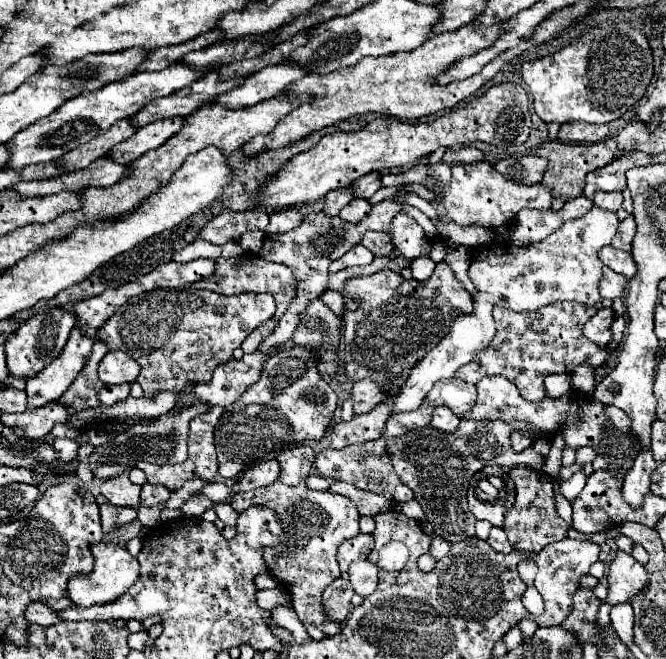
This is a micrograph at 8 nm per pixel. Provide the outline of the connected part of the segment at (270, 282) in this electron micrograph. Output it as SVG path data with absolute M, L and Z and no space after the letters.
M242 254L238 258L218 258L218 272L214 272L214 276L210 280L200 280L198 284L194 284L194 288L206 288L206 290L212 290L212 292L218 292L218 294L242 294L242 292L254 292L254 294L262 294L262 292L268 292L274 296L274 302L276 302L276 314L266 322L266 324L260 324L244 342L242 342L242 350L244 352L254 352L254 348L260 346L260 342L264 338L268 338L278 320L284 316L288 304L294 300L296 296L296 278L294 278L294 272L290 268L286 268L284 264L276 264L276 262L266 262L262 260L258 254Z

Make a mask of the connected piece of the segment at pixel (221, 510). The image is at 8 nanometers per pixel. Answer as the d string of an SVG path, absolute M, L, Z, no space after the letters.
M220 502L220 504L214 504L214 510L218 514L218 518L228 524L228 526L236 526L236 520L238 520L238 512L228 504L228 502Z

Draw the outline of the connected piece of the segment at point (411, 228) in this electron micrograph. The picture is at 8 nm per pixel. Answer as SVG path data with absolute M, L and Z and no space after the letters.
M398 212L392 218L392 226L388 230L396 250L406 258L406 260L416 260L422 256L428 256L432 250L432 244L440 240L440 236L428 236L422 226L410 218L406 212Z

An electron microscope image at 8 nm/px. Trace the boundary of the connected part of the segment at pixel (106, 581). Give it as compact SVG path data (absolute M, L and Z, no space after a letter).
M98 542L92 548L94 552L94 572L92 576L74 576L74 580L70 580L70 594L68 598L76 604L76 606L94 606L94 604L110 604L114 600L118 600L140 576L140 564L138 560L124 548L118 546L114 542Z

